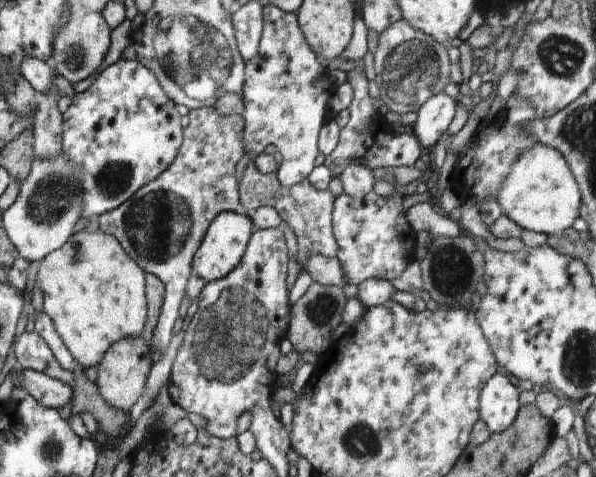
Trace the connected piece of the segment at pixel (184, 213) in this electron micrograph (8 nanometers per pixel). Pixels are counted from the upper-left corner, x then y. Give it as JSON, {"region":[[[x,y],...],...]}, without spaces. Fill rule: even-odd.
{"region":[[[213,106],[189,110],[190,122],[183,129],[183,141],[176,158],[158,178],[139,188],[126,202],[118,208],[97,217],[99,230],[116,237],[126,254],[146,273],[157,276],[165,286],[165,297],[153,330],[151,340],[151,369],[148,388],[158,390],[169,382],[170,362],[166,361],[166,350],[174,336],[172,328],[176,322],[181,302],[186,295],[188,279],[191,277],[192,261],[208,227],[222,211],[235,211],[239,204],[239,180],[236,179],[236,164],[244,156],[243,115],[221,115]]]}

